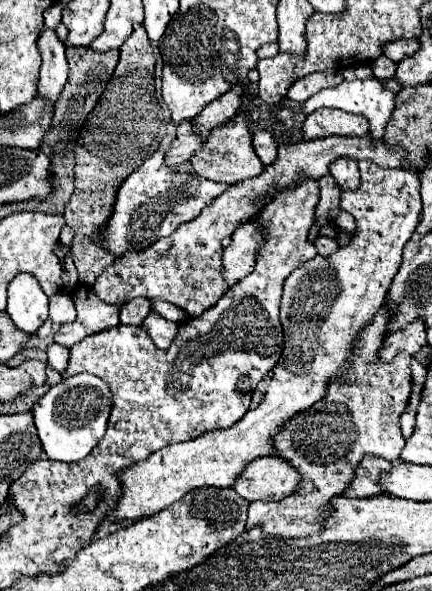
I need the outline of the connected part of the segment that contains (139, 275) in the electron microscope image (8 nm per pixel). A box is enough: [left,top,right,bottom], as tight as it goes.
[93,132,407,316]

